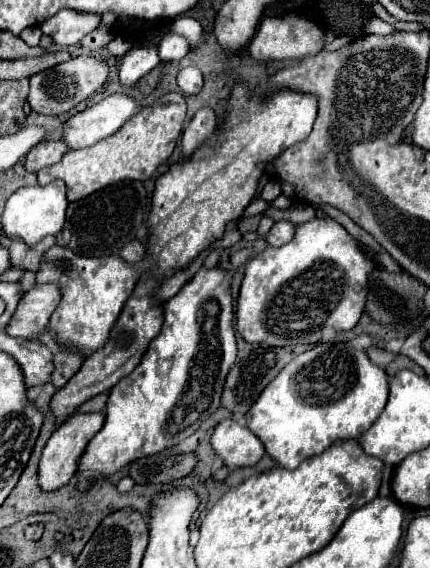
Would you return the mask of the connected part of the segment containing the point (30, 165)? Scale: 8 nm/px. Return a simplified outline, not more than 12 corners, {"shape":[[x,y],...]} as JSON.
{"shape":[[49,140],[35,146],[25,168],[39,172],[45,166],[57,164],[67,144]]}

